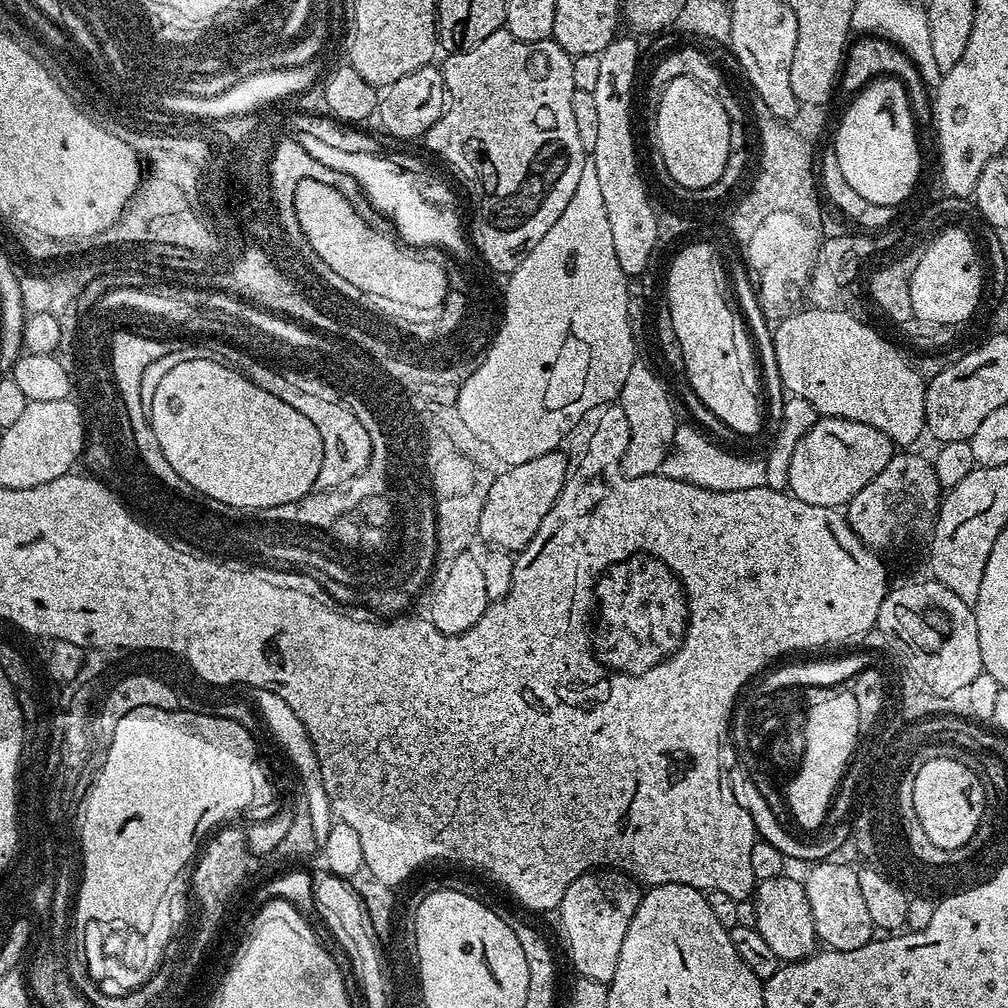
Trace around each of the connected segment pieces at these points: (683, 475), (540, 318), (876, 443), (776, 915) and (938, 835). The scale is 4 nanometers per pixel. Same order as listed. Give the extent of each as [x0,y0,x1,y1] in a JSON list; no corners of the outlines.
[[660,423,766,492],[460,158,637,463],[787,416,894,509],[754,874,818,962],[914,758,984,851]]

